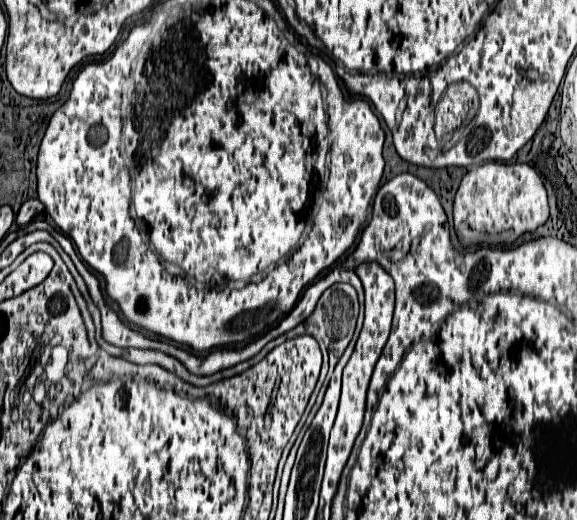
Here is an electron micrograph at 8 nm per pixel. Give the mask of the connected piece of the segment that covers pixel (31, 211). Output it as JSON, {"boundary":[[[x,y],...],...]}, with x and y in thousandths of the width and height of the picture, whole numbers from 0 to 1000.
{"boundary":[[[59,381],[59,385],[45,385],[45,388],[38,392],[31,415],[28,415],[28,431],[31,431],[31,435],[42,435],[42,431],[55,427],[69,408],[76,408],[76,392],[73,392],[69,385],[62,385],[62,381]]]}

